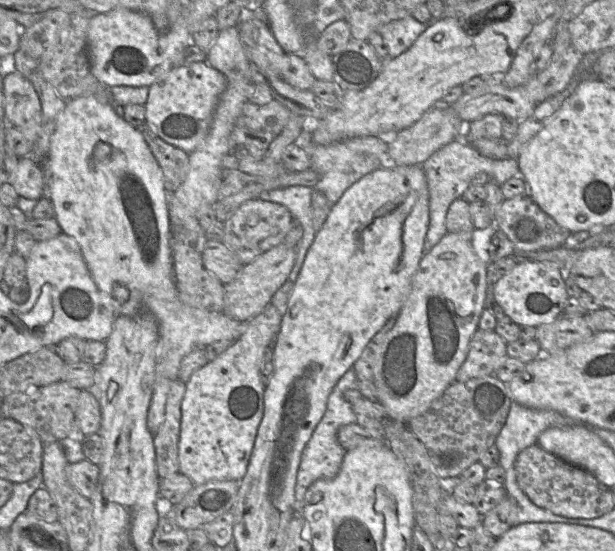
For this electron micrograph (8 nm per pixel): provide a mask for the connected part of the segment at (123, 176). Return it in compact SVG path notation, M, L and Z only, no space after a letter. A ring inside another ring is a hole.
M92 95L80 96L71 100L66 100L65 108L60 113L55 130L51 136L48 156L46 161L43 163L42 170L44 171L44 194L46 194L46 196L43 197L48 197L51 200L55 210L55 219L60 225L62 232L73 237L78 242L83 258L98 290L100 293L106 296L106 306L112 306L117 316L138 316L141 314L150 314L158 323L159 339L155 349L155 379L152 397L147 412L147 427L154 435L158 432L165 419L165 403L167 394L171 383L178 379L180 363L183 357L194 349L204 349L207 345L220 340L229 340L235 342L246 331L246 323L228 317L222 312L206 311L187 306L181 301L173 275L171 225L168 215L168 193L164 187L164 176L162 170L142 134L137 130L137 128L129 124L123 117L117 115L115 107L112 103L102 103ZM100 141L106 142L112 146L112 154L109 159L92 165L90 162L93 149ZM115 283L124 284L129 289L130 296L127 301L118 302L113 297L113 286Z

